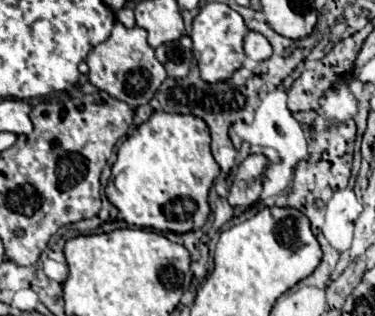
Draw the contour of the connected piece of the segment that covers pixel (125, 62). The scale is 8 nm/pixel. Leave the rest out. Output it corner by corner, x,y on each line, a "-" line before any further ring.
122,23
114,25
106,41
94,45
94,49
86,57
86,63
90,67
88,71
90,83
106,91
114,99
128,103
132,109
148,103
154,97
160,83
166,79
164,67
154,57
154,49
146,43
146,31
142,31
140,27
128,29

